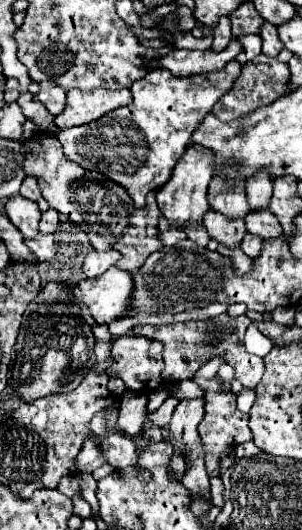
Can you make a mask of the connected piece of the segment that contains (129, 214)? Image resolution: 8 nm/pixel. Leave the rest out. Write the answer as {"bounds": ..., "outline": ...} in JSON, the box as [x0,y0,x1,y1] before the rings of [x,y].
{"bounds":[24,133,162,273],"outline":[[[48,133],[34,135],[30,141],[24,143],[24,149],[26,149],[24,171],[26,175],[38,179],[38,187],[48,205],[58,213],[66,215],[70,223],[80,225],[84,233],[90,237],[90,243],[96,251],[108,249],[120,251],[122,253],[122,259],[118,261],[120,269],[132,273],[144,265],[150,253],[162,249],[156,227],[160,215],[158,207],[136,209],[126,189],[116,185],[114,181],[108,181],[104,175],[88,173],[88,177],[80,179],[78,177],[80,165],[66,159],[60,141]]]}

